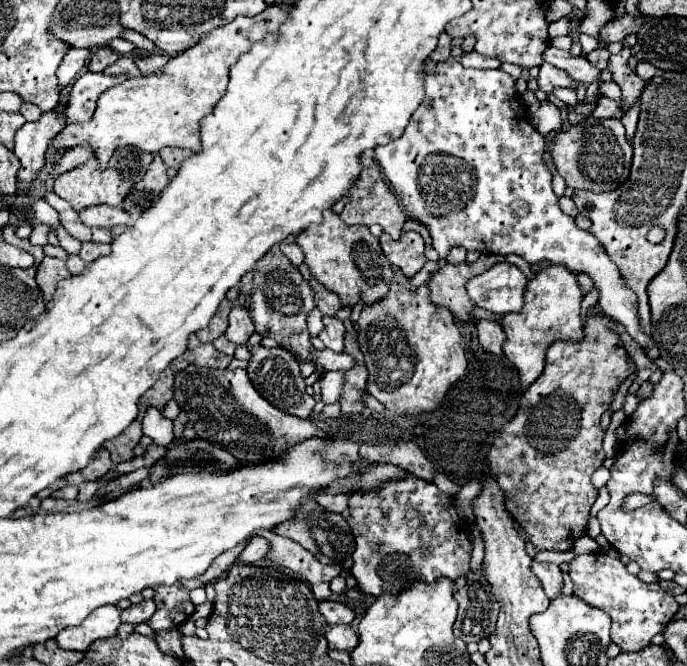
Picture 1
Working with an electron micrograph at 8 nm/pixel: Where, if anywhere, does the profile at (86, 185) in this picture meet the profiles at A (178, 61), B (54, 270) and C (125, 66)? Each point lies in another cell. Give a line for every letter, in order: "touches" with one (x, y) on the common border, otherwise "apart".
A: touches (113, 153)
B: apart
C: apart

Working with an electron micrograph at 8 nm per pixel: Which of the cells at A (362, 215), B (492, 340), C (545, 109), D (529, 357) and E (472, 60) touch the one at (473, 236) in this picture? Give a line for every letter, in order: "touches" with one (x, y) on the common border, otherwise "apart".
A: touches (390, 186)
B: apart
C: touches (536, 129)
D: touches (565, 267)
E: touches (476, 68)

